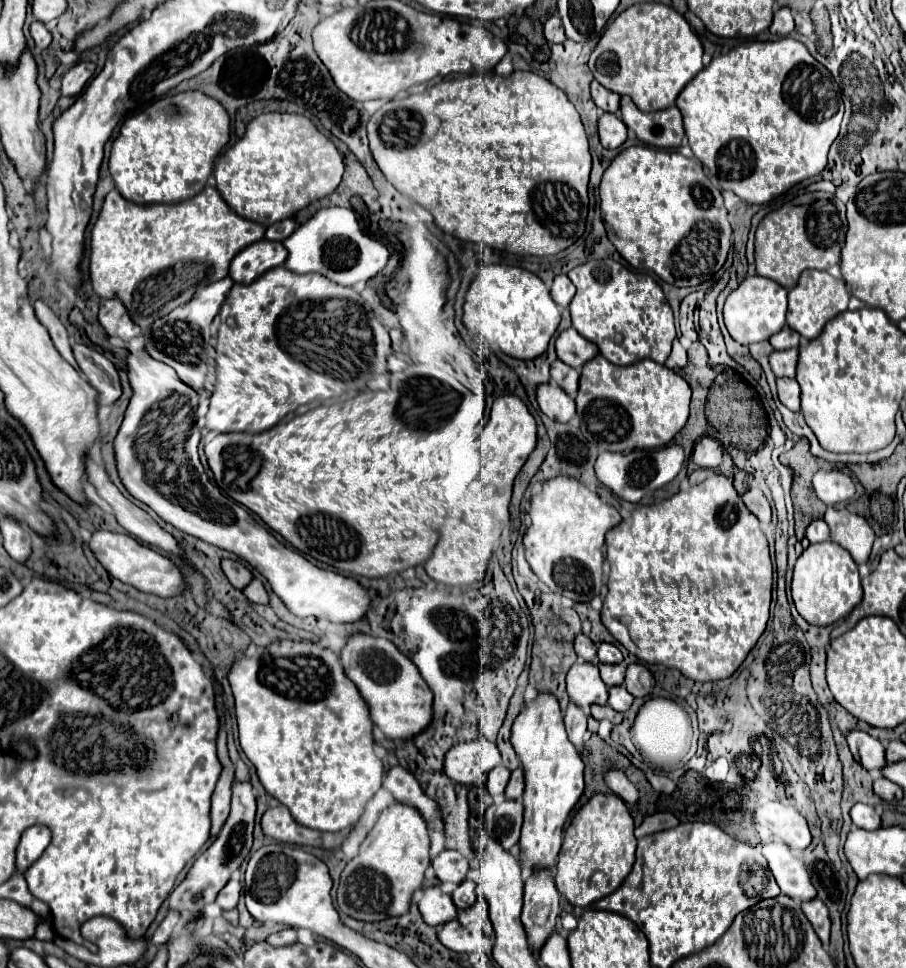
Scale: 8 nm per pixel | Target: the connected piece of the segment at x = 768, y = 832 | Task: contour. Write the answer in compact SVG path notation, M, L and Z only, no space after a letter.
M777 802L773 805L756 804L754 810L756 829L762 846L771 842L781 842L791 848L791 852L803 862L801 852L811 842L811 832L807 820L791 806Z

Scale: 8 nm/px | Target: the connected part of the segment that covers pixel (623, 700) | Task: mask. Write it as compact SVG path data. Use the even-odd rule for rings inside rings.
M613 686L609 688L609 706L617 712L629 710L633 704L633 696L625 690L625 686Z

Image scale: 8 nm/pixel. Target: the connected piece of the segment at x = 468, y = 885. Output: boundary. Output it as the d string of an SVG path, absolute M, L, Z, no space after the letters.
M465 880L463 884L457 886L457 890L451 894L455 906L459 910L465 910L465 908L471 908L477 900L477 894L475 894L475 882L473 880Z

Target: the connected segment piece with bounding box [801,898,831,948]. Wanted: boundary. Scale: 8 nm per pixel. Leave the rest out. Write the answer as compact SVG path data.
M813 898L813 900L803 902L801 908L803 908L803 914L807 916L807 920L811 922L813 930L817 932L819 940L827 948L827 944L829 944L829 928L831 928L831 920L829 920L827 906L819 898Z

